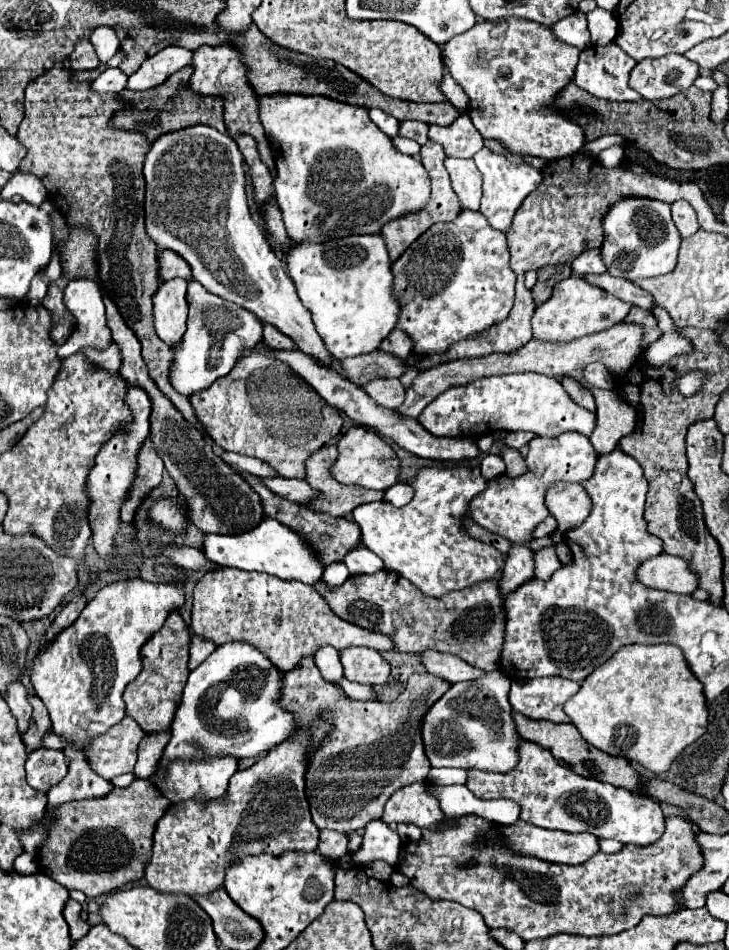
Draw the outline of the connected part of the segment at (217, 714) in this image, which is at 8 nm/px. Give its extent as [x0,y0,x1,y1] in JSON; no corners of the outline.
[155,642,295,780]

